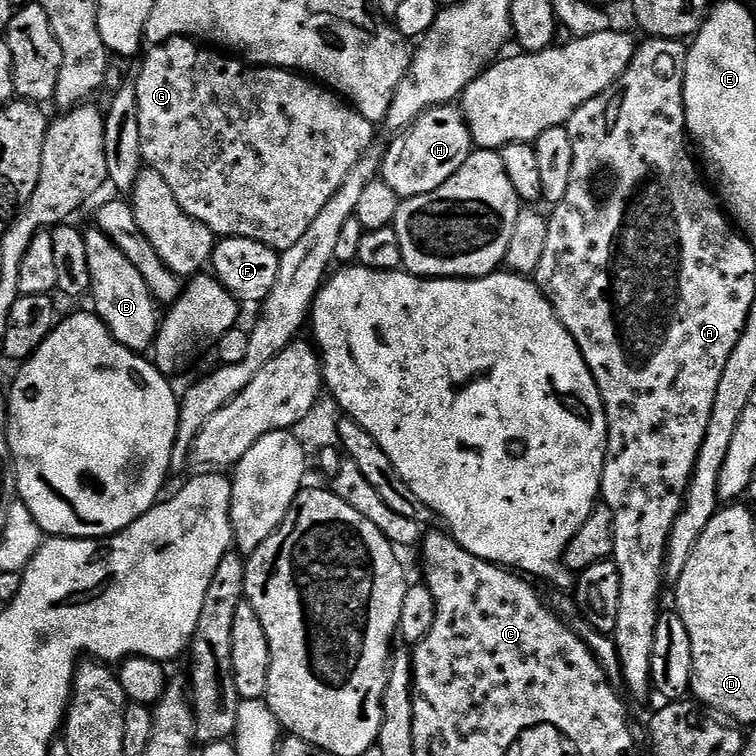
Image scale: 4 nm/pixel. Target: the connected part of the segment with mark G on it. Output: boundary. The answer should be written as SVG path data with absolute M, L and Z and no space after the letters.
M175 36L164 44L149 47L143 53L144 65L140 68L140 74L135 75L134 78L137 86L141 158L147 167L158 170L158 174L162 174L162 179L166 182L166 186L170 186L170 191L178 201L178 206L182 206L184 213L202 222L202 226L209 228L217 238L226 236L250 238L254 242L264 244L267 248L275 248L279 253L285 252L290 250L290 246L294 246L294 242L298 242L298 238L302 238L302 234L306 234L307 228L314 223L314 218L318 218L322 206L326 206L326 202L334 198L334 190L342 186L346 174L350 174L350 170L354 170L360 158L373 147L374 125L366 118L362 118L362 114L357 112L351 103L341 99L337 93L295 71L287 68L253 66L243 59L233 58L231 55L223 56L223 54L228 55L187 36Z

